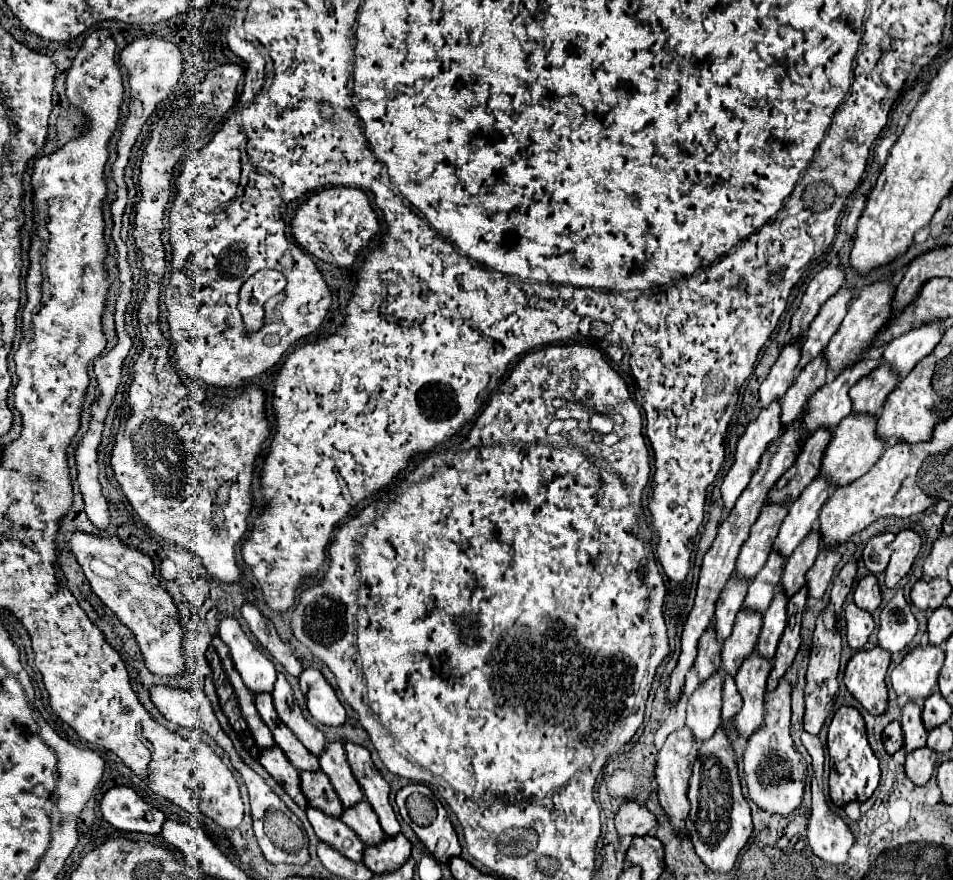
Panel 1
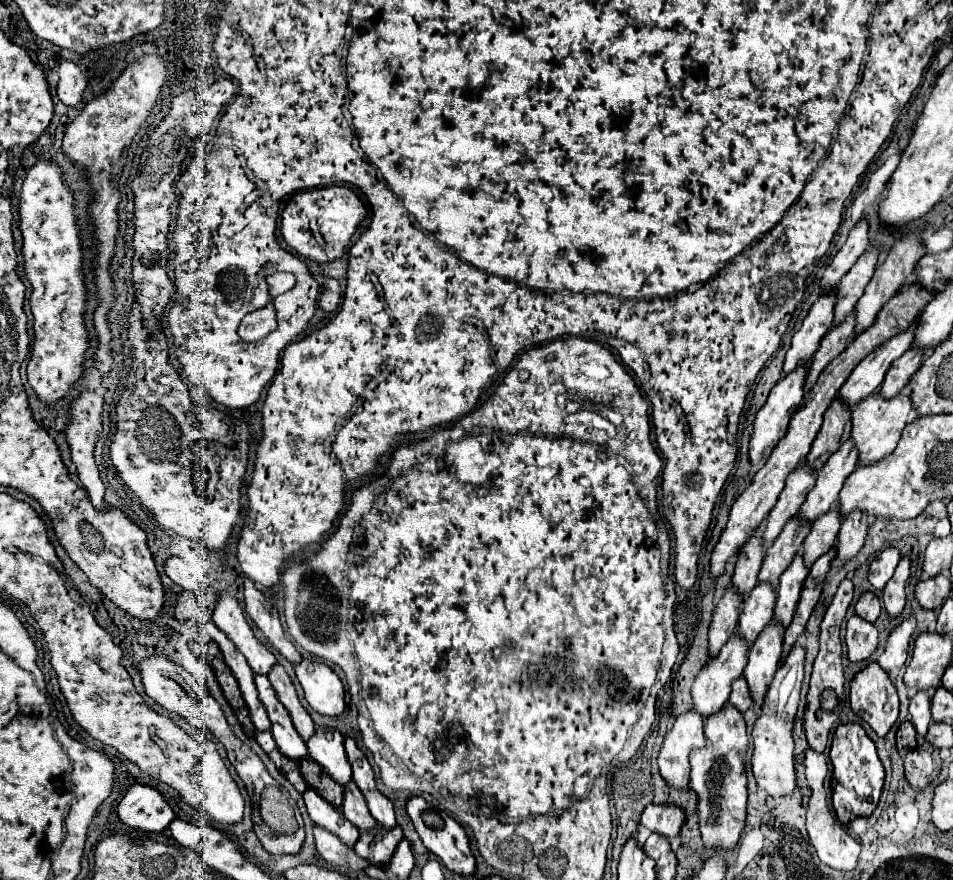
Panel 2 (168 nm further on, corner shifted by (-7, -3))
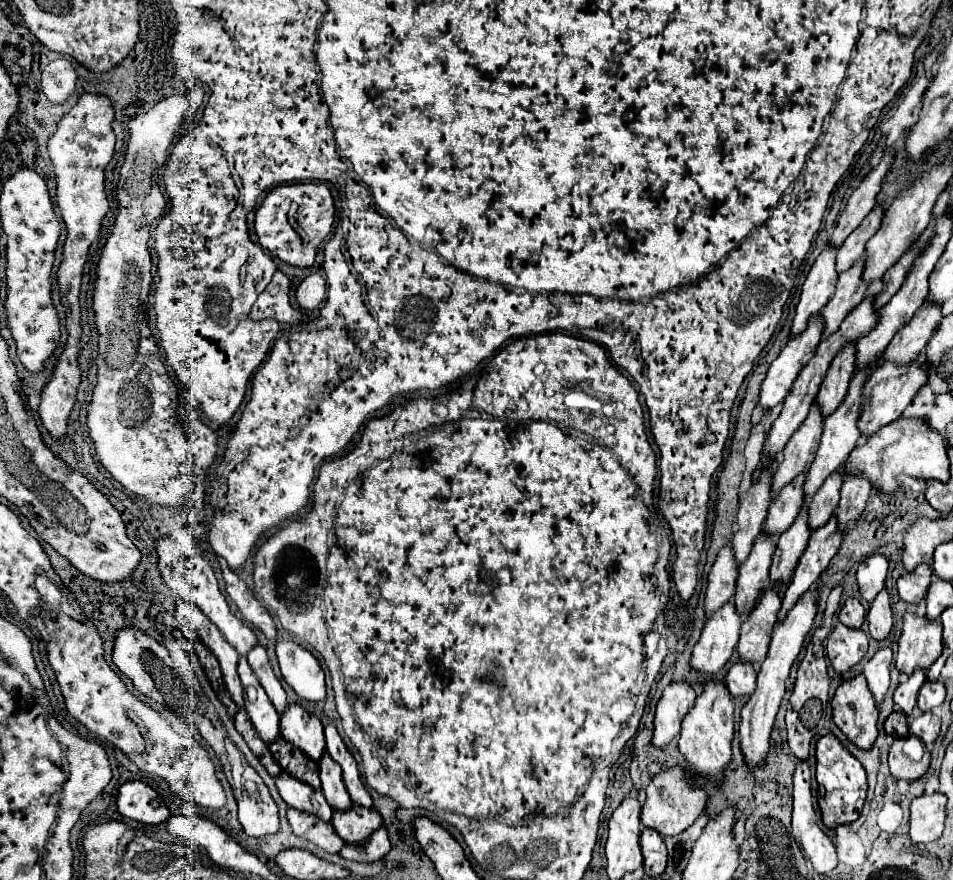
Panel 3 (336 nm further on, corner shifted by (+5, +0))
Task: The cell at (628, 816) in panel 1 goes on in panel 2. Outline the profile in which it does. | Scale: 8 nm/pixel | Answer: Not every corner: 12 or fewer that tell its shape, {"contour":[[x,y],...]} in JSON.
{"contour":[[650,804],[640,824],[674,838],[686,822],[676,804]]}

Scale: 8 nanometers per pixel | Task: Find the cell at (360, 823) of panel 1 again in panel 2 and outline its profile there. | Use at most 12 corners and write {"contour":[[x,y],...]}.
{"contour":[[354,782],[344,786],[340,810],[358,830],[376,820]]}

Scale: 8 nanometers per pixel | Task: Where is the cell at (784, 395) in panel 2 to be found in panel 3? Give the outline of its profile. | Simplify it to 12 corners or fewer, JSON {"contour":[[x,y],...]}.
{"contour":[[822,317],[790,339],[762,381],[768,413],[790,391],[822,341]]}

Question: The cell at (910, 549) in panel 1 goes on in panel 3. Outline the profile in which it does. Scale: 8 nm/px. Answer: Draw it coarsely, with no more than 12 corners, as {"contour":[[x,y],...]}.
{"contour":[[882,589],[870,603],[870,635],[886,639],[892,629],[888,591]]}

